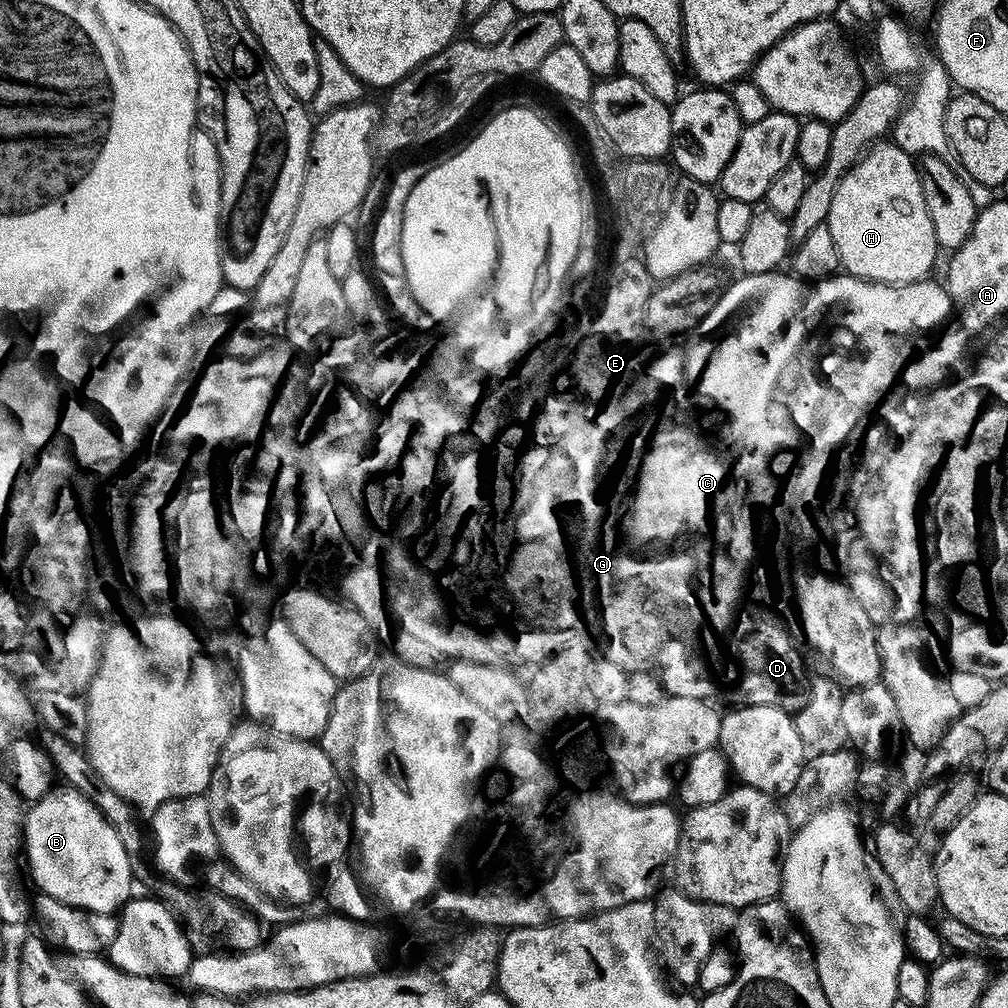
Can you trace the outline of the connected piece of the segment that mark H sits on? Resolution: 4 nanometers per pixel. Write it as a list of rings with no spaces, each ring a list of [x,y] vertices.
[[[893,142],[873,143],[871,147],[865,151],[864,155],[844,173],[844,176],[841,177],[838,186],[834,190],[834,202],[830,202],[830,214],[828,215],[826,223],[830,230],[830,235],[834,240],[834,246],[837,248],[839,267],[843,269],[847,275],[857,276],[863,280],[882,282],[883,284],[909,284],[915,280],[925,279],[925,277],[931,273],[928,271],[936,264],[938,249],[936,247],[936,239],[934,238],[934,226],[931,225],[930,214],[926,210],[926,198],[922,198],[922,182],[918,178],[916,160]]]

